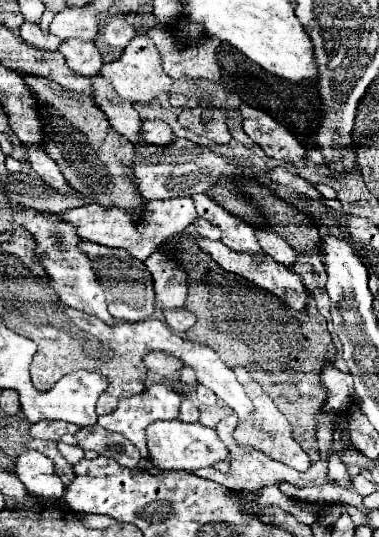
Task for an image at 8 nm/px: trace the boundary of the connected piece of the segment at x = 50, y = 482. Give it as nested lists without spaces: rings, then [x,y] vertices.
[[[34,450],[24,452],[16,458],[16,472],[20,482],[28,488],[32,496],[46,498],[46,500],[58,500],[64,494],[64,486],[60,476],[56,474],[54,462]]]

